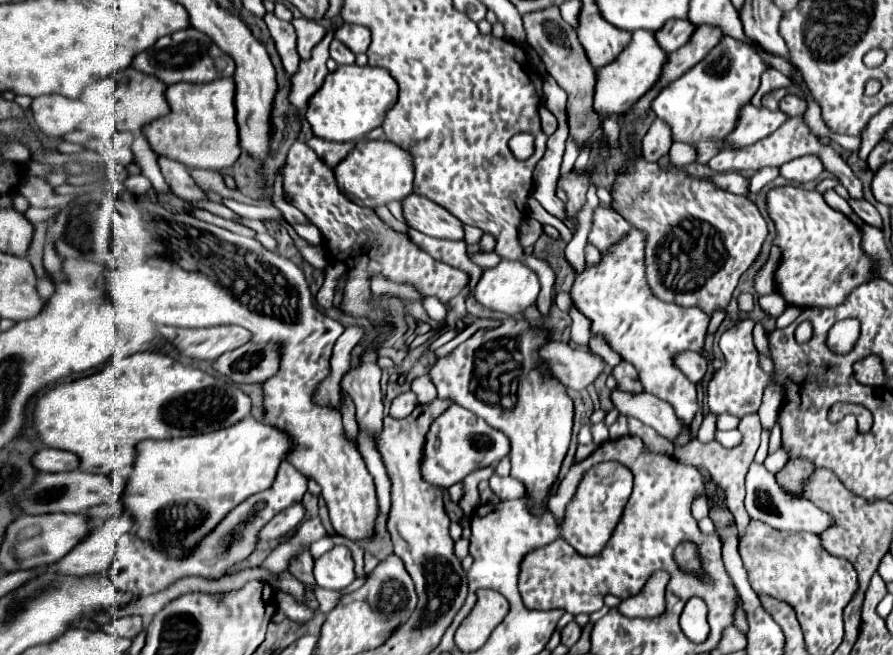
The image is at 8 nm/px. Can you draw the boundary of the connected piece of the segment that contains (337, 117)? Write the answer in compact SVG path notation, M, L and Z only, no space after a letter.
M338 66L334 74L328 74L322 90L312 96L312 102L306 110L306 120L320 138L332 142L354 142L364 138L368 132L378 128L388 110L398 100L398 84L386 68L372 66Z

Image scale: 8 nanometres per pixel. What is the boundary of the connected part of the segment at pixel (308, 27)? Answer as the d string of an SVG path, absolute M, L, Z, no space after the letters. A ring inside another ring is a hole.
M294 18L292 24L298 34L298 54L302 60L310 60L312 48L326 36L326 28L308 18Z

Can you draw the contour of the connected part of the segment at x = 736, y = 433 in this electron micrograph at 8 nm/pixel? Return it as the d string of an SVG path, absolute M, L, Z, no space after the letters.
M740 430L716 432L716 440L720 440L720 442L722 442L722 446L726 446L726 448L734 448L734 446L738 446L738 444L740 444L742 434L740 434Z

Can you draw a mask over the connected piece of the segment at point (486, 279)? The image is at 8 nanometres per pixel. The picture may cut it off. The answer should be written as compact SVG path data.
M502 260L496 268L484 270L484 274L474 290L474 298L490 310L496 310L496 312L502 312L508 316L516 316L516 314L522 314L528 306L536 304L538 292L540 292L538 276L528 266L524 266L522 262L516 262L516 260Z

